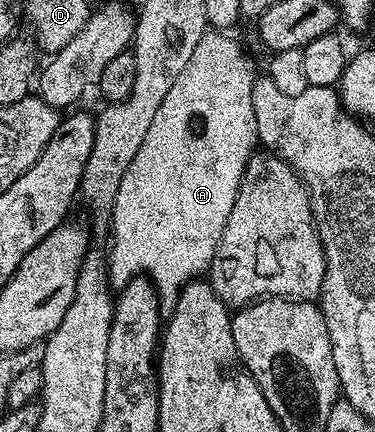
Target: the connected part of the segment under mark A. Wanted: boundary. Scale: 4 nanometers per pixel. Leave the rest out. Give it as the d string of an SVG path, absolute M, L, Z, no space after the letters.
M211 29L208 30L207 34L201 37L201 41L197 41L197 49L193 49L193 57L189 57L189 62L185 64L185 70L177 76L177 81L173 81L173 86L169 88L169 93L165 93L165 101L161 101L161 105L158 107L156 115L153 116L153 122L149 125L149 133L145 133L145 141L141 141L141 149L137 149L137 157L133 157L133 161L129 161L129 169L125 169L125 177L121 177L121 185L117 185L117 197L113 201L113 205L109 212L109 236L111 235L112 239L111 255L109 251L109 278L111 280L112 288L121 289L130 281L130 279L142 273L146 278L150 279L151 283L155 286L155 292L159 295L159 302L162 310L167 313L175 310L175 302L177 301L180 291L183 290L183 286L190 283L193 279L200 278L204 273L210 272L211 263L215 260L215 254L217 253L217 245L221 241L221 237L225 233L225 225L229 221L229 213L233 213L233 201L237 201L237 193L239 192L239 186L243 180L245 165L251 160L251 156L256 154L257 144L259 143L257 117L253 113L253 85L257 78L257 72L255 72L254 65L251 64L250 57L243 52L242 45L239 44L237 40L230 39L227 35L230 34L224 33L219 29Z

